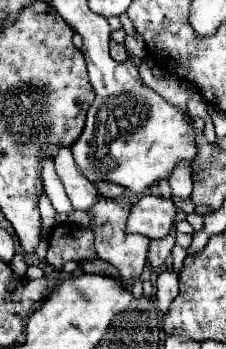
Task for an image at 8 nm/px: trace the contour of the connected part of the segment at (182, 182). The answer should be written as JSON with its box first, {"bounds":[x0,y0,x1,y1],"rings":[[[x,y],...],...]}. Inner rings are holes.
{"bounds":[168,162,193,199],"rings":[[[186,162],[178,164],[168,181],[174,196],[182,199],[189,198],[193,190],[191,165]]]}

